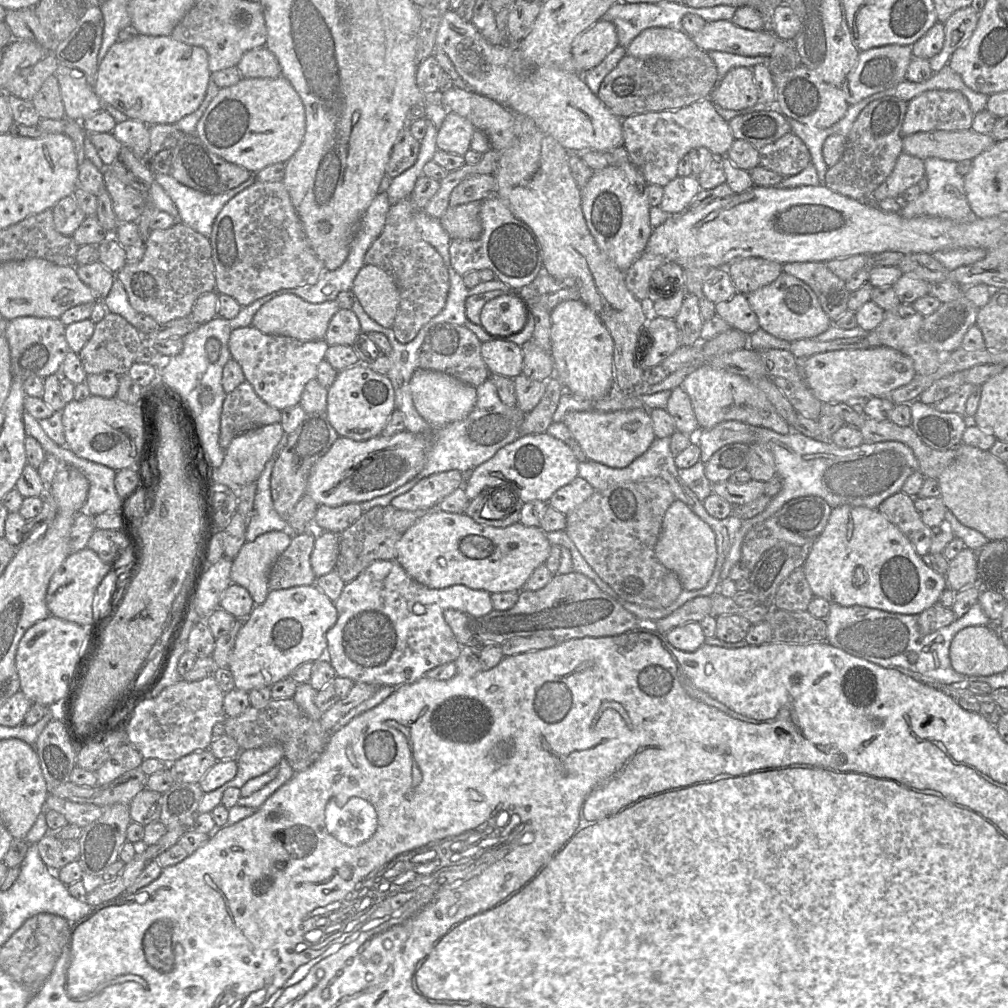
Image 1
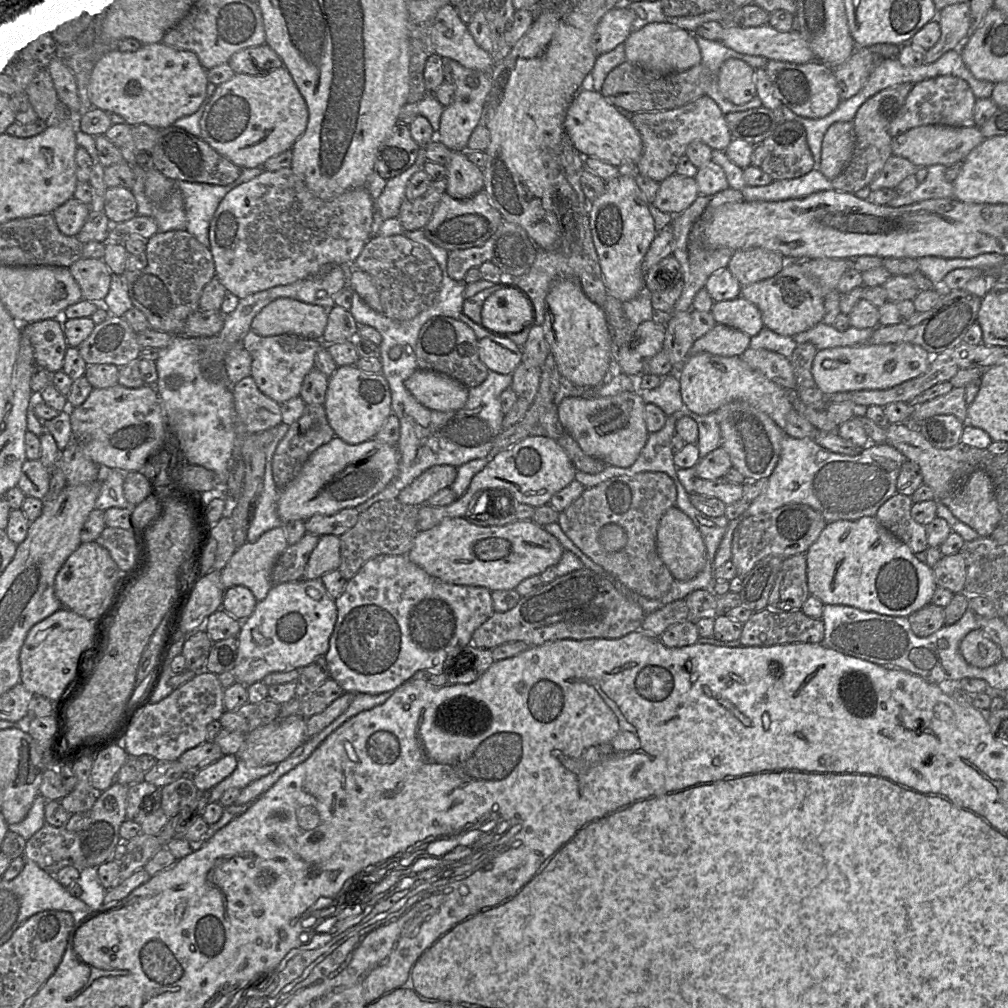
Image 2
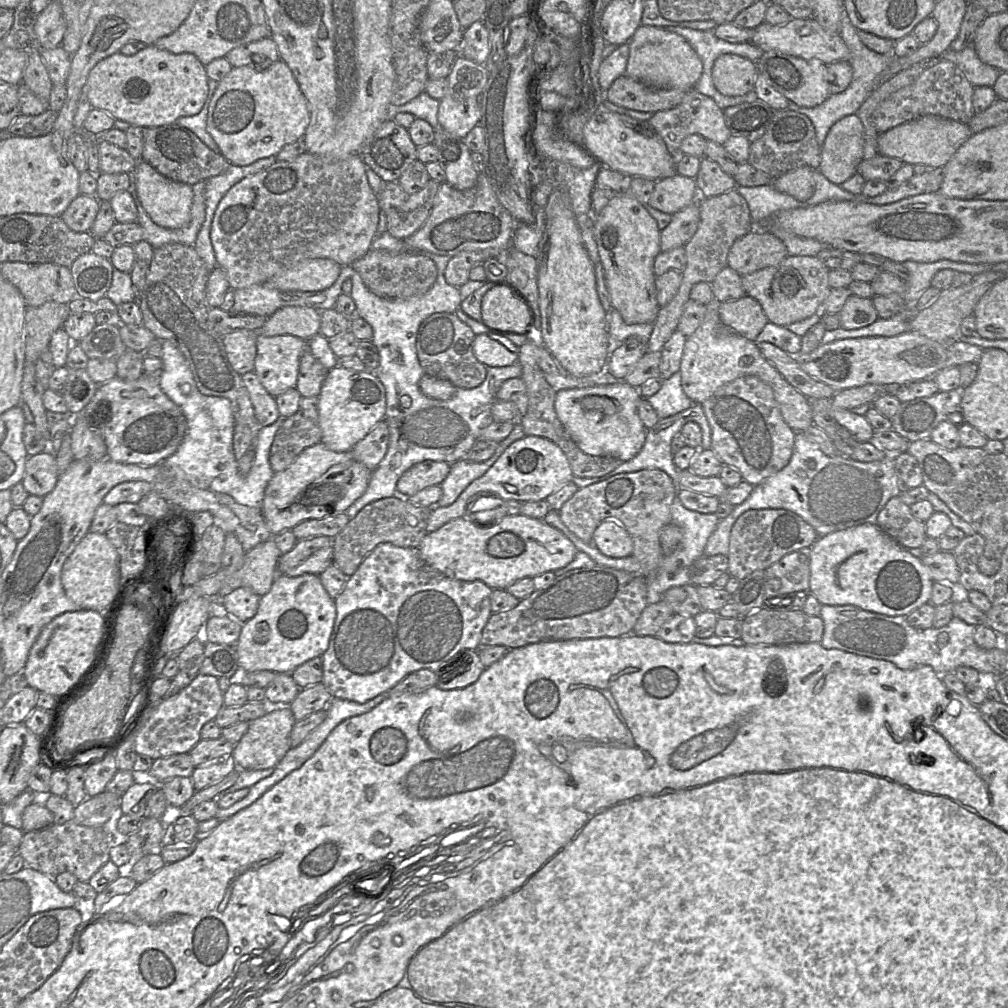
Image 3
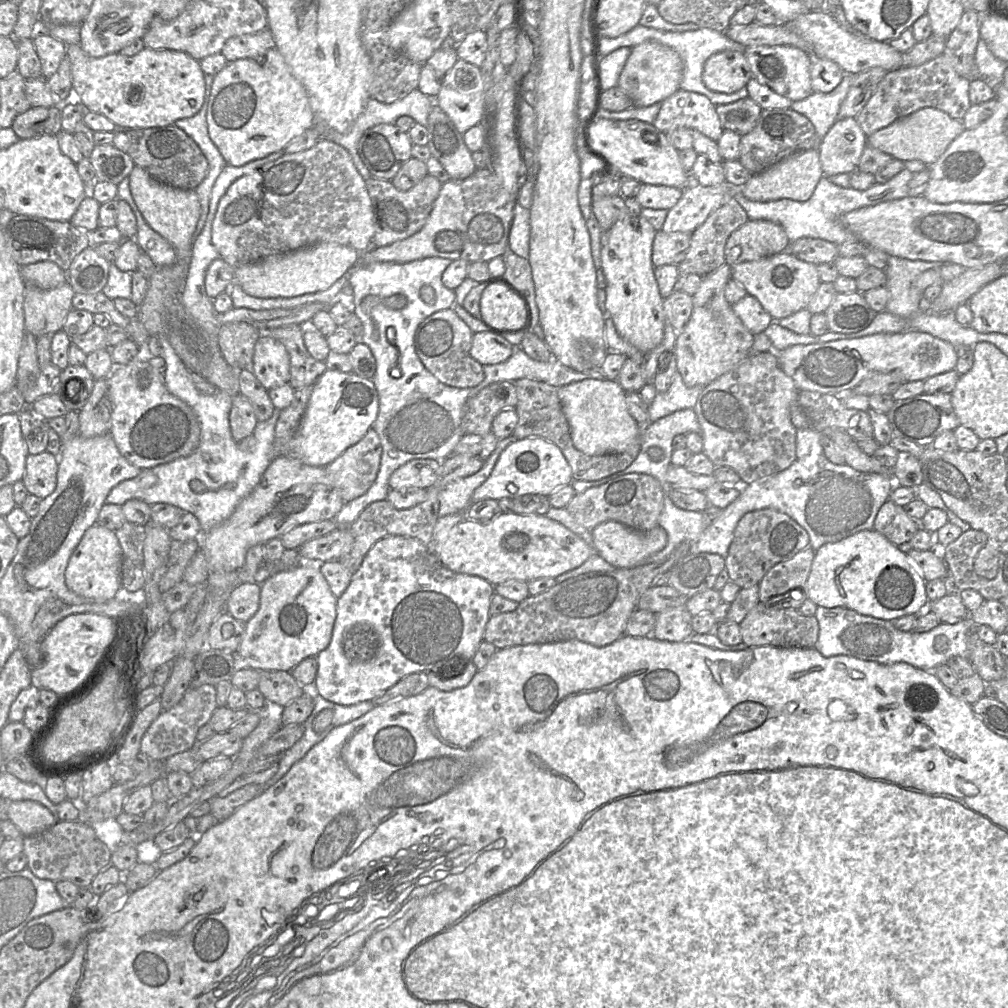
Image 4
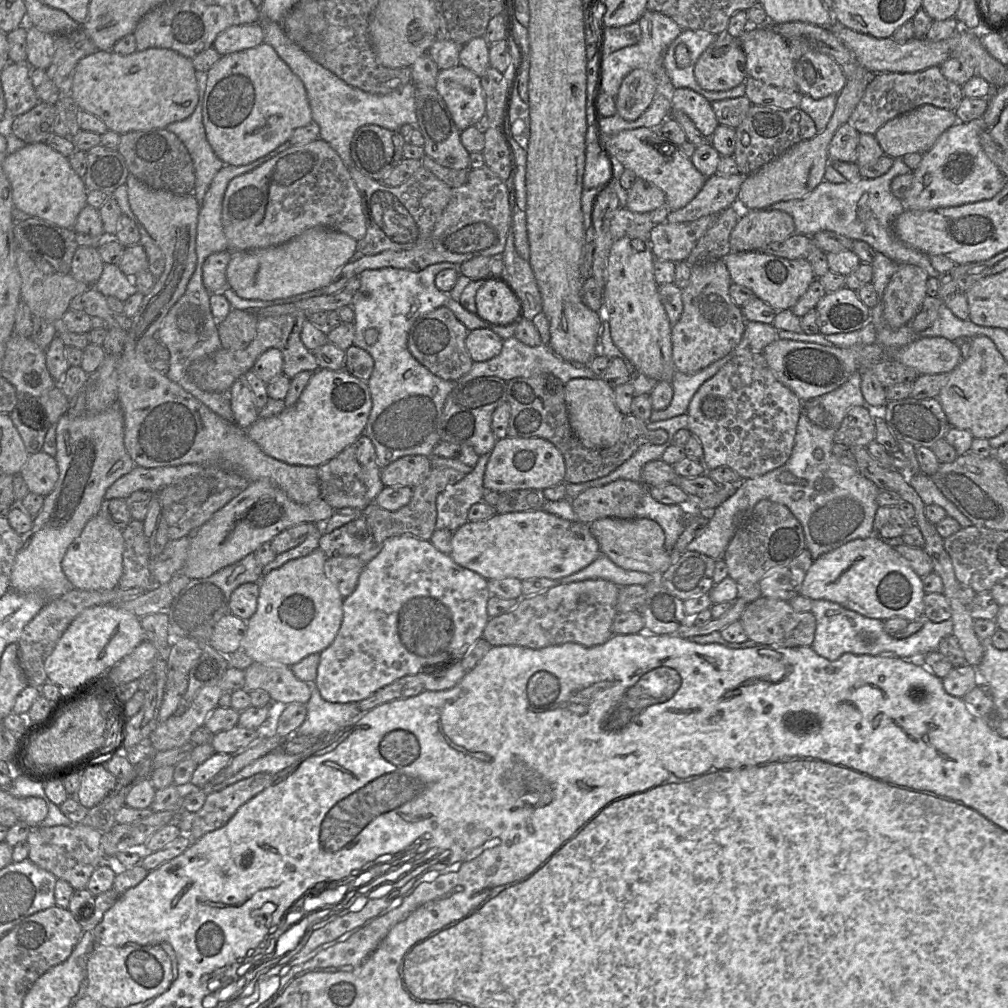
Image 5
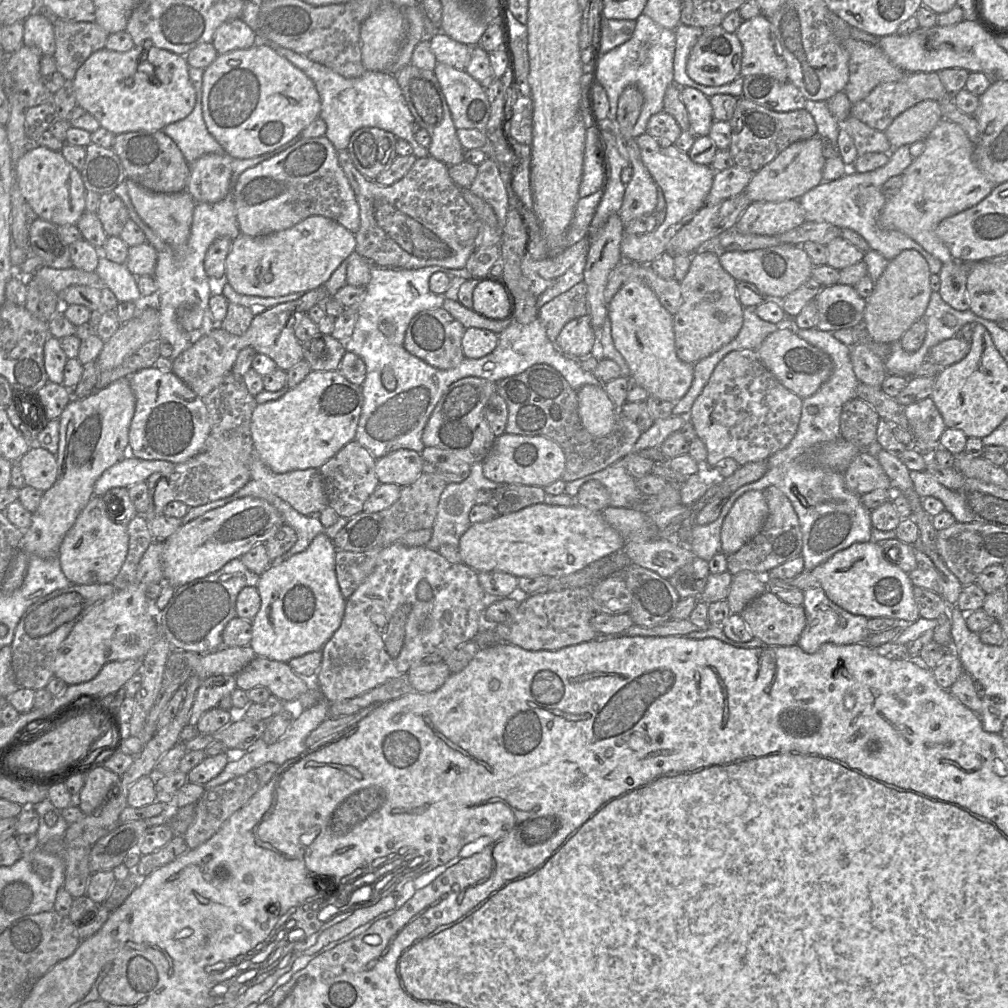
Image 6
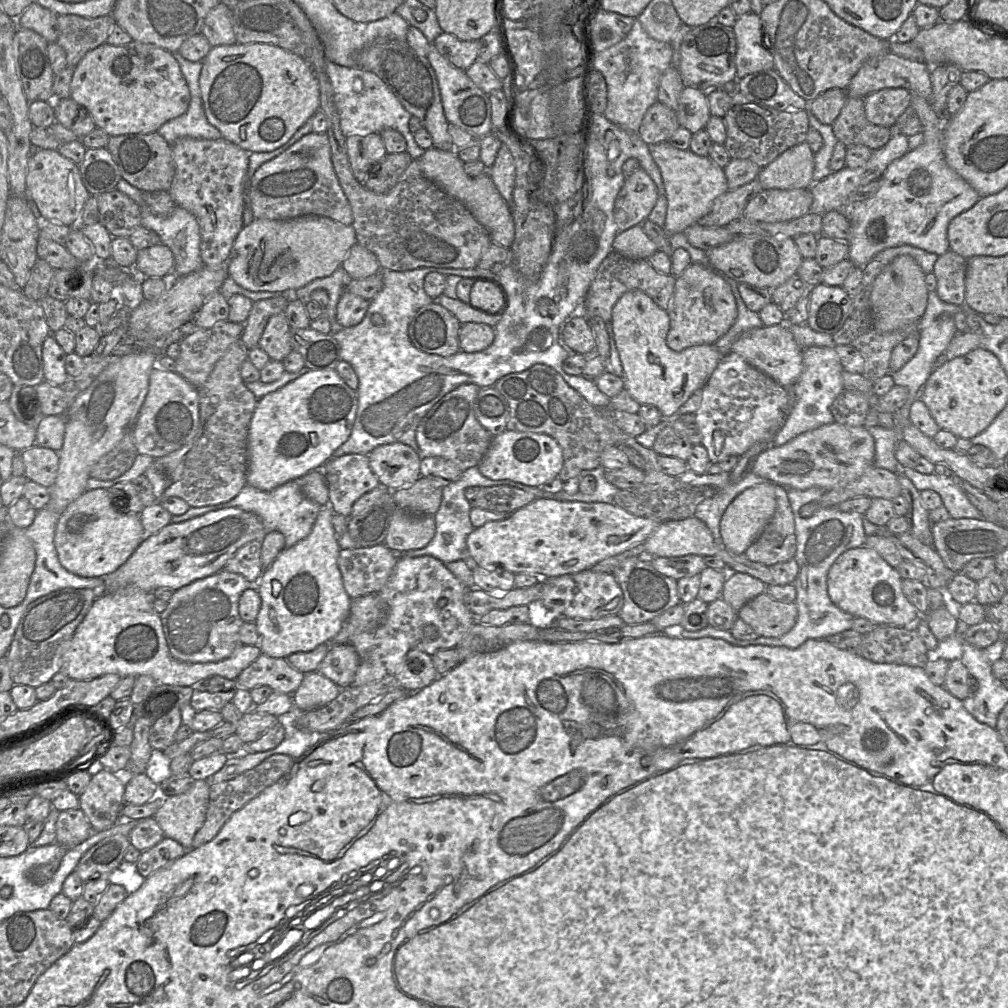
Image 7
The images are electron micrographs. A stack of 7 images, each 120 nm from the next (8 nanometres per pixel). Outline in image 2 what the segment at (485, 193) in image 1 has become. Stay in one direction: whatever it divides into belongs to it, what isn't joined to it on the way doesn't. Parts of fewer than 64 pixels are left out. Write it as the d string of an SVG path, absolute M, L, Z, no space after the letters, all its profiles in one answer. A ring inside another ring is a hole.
M452 151L446 170L446 192L452 198L466 199L484 189L483 170L468 159L466 151Z

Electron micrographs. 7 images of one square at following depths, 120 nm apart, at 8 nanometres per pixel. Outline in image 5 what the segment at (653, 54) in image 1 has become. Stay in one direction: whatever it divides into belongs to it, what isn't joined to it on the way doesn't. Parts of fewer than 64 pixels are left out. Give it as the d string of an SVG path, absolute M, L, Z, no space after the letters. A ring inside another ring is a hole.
M643 69L629 72L621 82L615 105L617 114L628 121L638 119L650 106L656 92L656 81Z

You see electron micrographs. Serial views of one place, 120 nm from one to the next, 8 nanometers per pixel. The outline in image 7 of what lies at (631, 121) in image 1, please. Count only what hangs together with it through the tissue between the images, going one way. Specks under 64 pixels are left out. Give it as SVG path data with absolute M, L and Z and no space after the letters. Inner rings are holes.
M684 87L679 98L676 116L679 125L692 134L705 129L711 116L706 92L695 87Z

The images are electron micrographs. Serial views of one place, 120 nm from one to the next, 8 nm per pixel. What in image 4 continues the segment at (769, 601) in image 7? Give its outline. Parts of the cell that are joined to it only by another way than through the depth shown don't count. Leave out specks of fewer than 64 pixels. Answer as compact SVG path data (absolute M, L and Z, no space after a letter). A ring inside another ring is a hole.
M763 603L754 606L739 623L742 632L742 642L748 647L814 647L819 636L819 623L813 616L804 616L794 608L774 608Z

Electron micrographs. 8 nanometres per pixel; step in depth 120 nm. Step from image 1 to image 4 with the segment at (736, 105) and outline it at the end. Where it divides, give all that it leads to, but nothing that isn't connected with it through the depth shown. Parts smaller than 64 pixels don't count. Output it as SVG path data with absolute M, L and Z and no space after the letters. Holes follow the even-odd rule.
M725 50L710 56L703 67L702 81L711 91L732 94L753 78L751 68L742 52Z

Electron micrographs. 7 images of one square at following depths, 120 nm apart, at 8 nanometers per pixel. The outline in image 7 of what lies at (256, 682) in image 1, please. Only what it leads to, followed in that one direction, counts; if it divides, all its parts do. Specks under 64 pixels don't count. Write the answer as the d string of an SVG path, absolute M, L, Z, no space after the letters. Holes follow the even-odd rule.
M325 505L320 508L309 535L290 548L283 549L269 568L265 569L257 583L257 591L261 597L261 607L255 620L259 635L258 646L261 653L274 658L287 658L296 652L314 650L323 643L331 643L340 632L350 612L351 598L343 586L341 572L338 567L339 547L331 518L334 512ZM272 581L281 583L281 591L277 597L272 594Z

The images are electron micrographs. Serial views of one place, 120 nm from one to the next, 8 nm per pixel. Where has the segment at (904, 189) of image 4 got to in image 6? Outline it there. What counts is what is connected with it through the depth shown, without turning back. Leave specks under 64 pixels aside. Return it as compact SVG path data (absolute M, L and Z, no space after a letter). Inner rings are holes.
M904 145L890 152L890 159L883 167L866 173L857 173L851 168L846 175L837 180L822 182L799 198L805 220L830 223L839 229L851 229L868 243L870 250L881 254L888 261L904 250L916 250L928 263L931 274L938 275L943 264L938 258L925 251L917 242L902 232L885 229L879 224L880 212L887 200L882 193L882 186L891 177L901 175L912 161L909 146Z

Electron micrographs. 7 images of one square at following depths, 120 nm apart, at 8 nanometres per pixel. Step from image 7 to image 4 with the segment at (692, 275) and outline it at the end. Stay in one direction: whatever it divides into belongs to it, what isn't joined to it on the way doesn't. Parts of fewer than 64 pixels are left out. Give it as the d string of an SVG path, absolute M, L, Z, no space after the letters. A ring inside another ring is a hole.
M724 264L704 276L697 292L692 296L693 310L691 317L685 328L677 334L674 347L677 369L687 387L707 386L737 367L751 354L754 335L745 328L741 320L733 312L732 305L725 299L725 287L730 279L732 279L731 267Z

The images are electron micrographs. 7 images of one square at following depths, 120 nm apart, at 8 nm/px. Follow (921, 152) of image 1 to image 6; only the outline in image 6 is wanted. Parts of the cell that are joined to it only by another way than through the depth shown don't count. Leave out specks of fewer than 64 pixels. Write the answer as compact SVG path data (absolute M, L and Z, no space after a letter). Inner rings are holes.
M924 100L907 109L884 131L892 150L924 141L933 128L943 119L938 102Z

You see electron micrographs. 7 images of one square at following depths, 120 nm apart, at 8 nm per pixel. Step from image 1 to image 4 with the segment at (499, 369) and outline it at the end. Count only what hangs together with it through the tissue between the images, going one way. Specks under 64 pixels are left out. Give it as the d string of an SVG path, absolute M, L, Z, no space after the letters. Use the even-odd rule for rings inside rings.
M485 331L473 334L471 356L482 366L499 364L513 354L515 347L498 331Z

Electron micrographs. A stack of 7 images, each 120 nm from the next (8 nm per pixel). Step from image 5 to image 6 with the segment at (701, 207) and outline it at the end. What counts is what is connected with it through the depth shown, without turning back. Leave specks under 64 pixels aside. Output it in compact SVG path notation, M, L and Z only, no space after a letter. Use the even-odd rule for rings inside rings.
M734 165L714 173L713 185L706 198L705 205L713 206L743 193L753 175L750 170Z

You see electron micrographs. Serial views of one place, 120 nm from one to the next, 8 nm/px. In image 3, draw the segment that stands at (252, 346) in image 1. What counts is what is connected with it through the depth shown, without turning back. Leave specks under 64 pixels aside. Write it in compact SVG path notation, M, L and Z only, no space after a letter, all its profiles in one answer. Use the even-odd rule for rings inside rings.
M293 335L257 337L253 371L271 396L296 388L300 358L306 349L307 341Z

